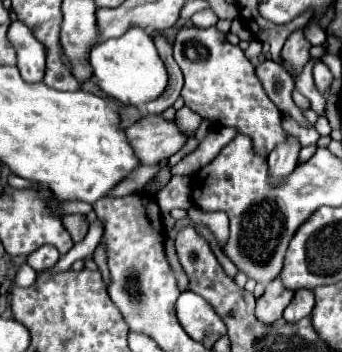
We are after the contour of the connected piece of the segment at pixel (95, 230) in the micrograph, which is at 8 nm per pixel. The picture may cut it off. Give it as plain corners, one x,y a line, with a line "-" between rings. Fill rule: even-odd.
96,220
96,222
90,224
90,230
88,230
86,238
84,238
82,242
74,244
74,248
70,248
70,250
58,260
58,264
56,264
54,268
50,268
50,272
54,272
54,274
66,272
66,270
70,270
70,266
72,266
76,260
84,260
84,258
92,256
92,252
96,250
100,238
102,238
102,222

